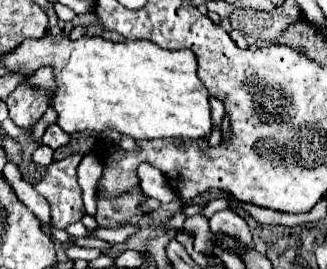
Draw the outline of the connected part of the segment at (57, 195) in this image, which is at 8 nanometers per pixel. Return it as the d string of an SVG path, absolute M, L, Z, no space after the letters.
M83 153L69 155L49 165L45 177L35 183L35 191L41 193L51 205L51 223L65 229L69 223L81 221L85 207L81 201L81 189L77 185L77 165Z

